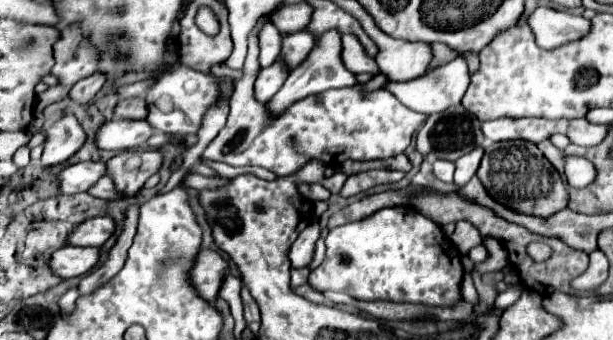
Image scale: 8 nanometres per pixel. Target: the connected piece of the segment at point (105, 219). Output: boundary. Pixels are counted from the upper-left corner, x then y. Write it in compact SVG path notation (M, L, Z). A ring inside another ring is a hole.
M110 215L94 217L94 219L78 225L78 229L74 229L74 235L70 237L70 245L100 247L110 239L114 229L116 229L116 223Z

